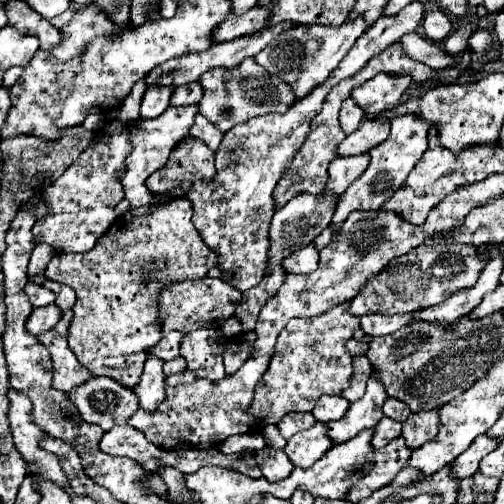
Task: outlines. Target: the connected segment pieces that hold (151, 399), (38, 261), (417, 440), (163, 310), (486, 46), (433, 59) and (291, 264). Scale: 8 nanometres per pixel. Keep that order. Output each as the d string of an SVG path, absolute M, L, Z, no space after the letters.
M148 356L144 364L144 374L140 378L140 384L134 388L138 396L138 404L146 412L156 412L156 408L164 400L164 388L166 388L166 376L162 372L162 360L156 356Z
M38 244L34 248L34 252L32 252L32 258L30 258L30 264L28 264L28 272L34 274L34 276L36 274L42 274L52 256L54 256L54 250L52 248L48 248L46 244Z
M418 412L412 414L404 424L402 424L402 438L406 440L410 450L422 448L428 440L432 440L438 432L440 426L440 416L436 412Z
M204 278L192 282L176 282L168 284L164 292L160 292L160 326L162 332L168 334L178 330L188 334L198 328L220 328L228 318L234 316L236 306L240 304L240 292L220 278Z
M476 30L470 40L468 40L468 46L472 52L478 52L478 54L490 54L492 48L494 48L494 42L492 42L492 36L488 30Z
M410 32L410 34L404 34L400 38L402 46L404 46L404 52L412 58L412 60L418 60L418 62L424 62L428 64L430 68L434 70L444 70L444 68L456 68L458 66L458 60L452 58L450 54L446 54L438 44L426 40L424 36L420 36L418 32Z
M312 244L302 250L296 250L290 258L284 260L288 274L312 274L318 268L318 252Z

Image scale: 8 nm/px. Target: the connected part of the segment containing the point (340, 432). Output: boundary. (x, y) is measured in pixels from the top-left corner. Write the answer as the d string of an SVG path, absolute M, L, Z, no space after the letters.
M372 376L368 380L366 394L360 400L352 402L348 412L340 420L326 424L326 436L332 440L332 446L352 440L356 434L360 434L366 428L376 428L376 424L384 416L382 406L386 398L388 396L384 386L376 380L376 376Z

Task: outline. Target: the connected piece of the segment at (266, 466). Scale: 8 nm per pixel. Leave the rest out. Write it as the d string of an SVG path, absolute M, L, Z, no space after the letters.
M270 446L262 448L256 454L256 460L258 460L258 466L268 482L278 482L278 480L288 478L292 468L294 468L284 450L274 450Z

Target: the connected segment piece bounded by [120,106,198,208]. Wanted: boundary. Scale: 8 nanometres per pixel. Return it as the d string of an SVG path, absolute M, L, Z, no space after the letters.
M170 106L164 114L160 114L158 118L152 118L152 120L136 120L132 124L128 124L128 140L132 140L132 152L130 156L126 158L126 164L124 164L124 172L120 172L120 184L124 188L124 194L126 198L130 200L130 206L132 208L138 208L138 206L148 206L152 202L152 194L148 192L148 188L144 186L144 180L160 170L166 162L168 162L168 156L172 152L172 148L184 140L190 132L190 126L194 122L194 116L198 112L198 106L184 106L184 108L174 108Z

